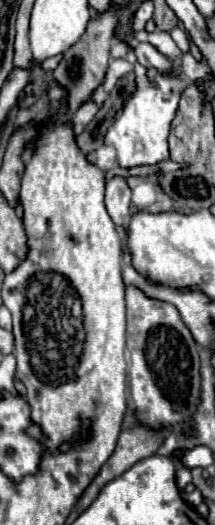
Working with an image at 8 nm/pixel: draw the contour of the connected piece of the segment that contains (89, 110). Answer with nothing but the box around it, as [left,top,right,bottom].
[73,100,99,136]

